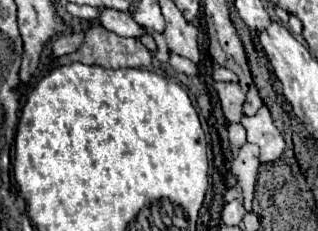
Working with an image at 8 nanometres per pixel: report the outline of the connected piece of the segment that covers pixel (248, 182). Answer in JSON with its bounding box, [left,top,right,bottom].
[232,143,260,213]

